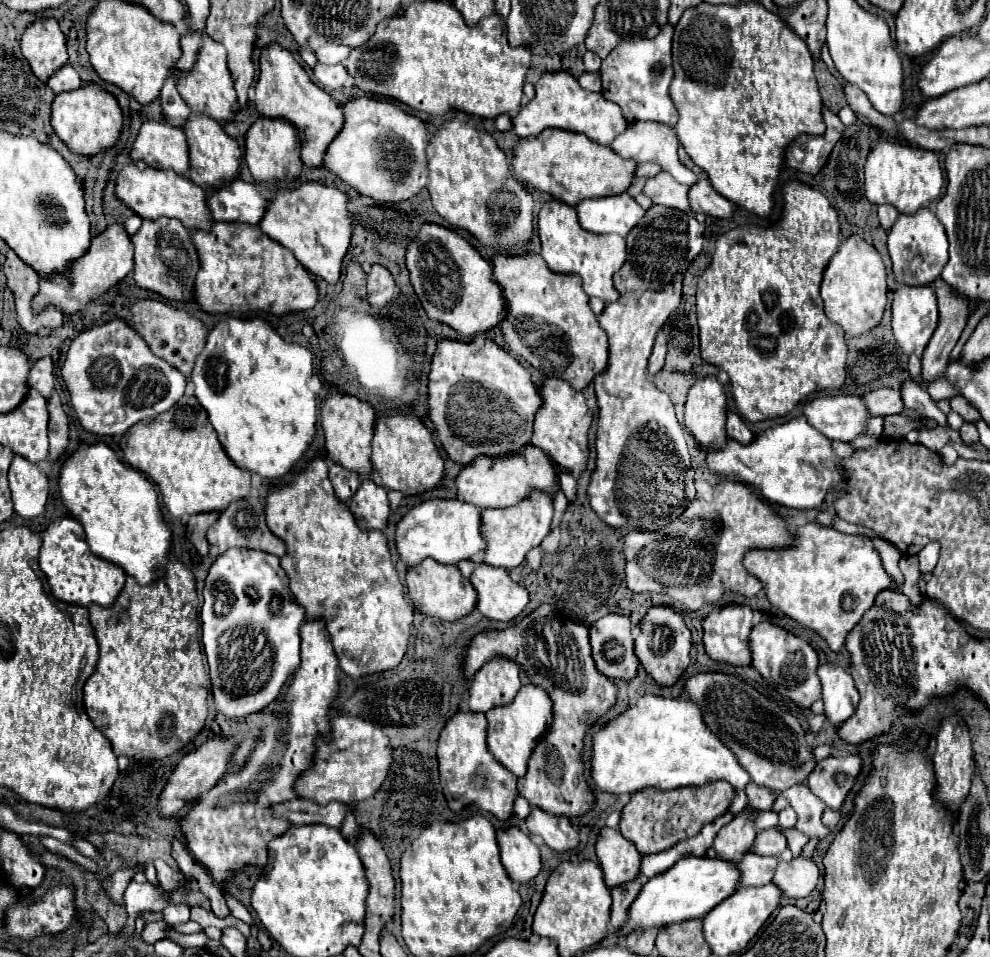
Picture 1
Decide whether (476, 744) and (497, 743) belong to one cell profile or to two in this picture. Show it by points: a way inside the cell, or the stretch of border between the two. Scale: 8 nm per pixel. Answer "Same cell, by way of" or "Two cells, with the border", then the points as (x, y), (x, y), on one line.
Two cells, with the border (486, 714), (488, 722), (486, 739), (487, 748), (489, 749), (489, 752), (506, 769), (508, 769), (510, 773), (513, 773), (518, 779)

